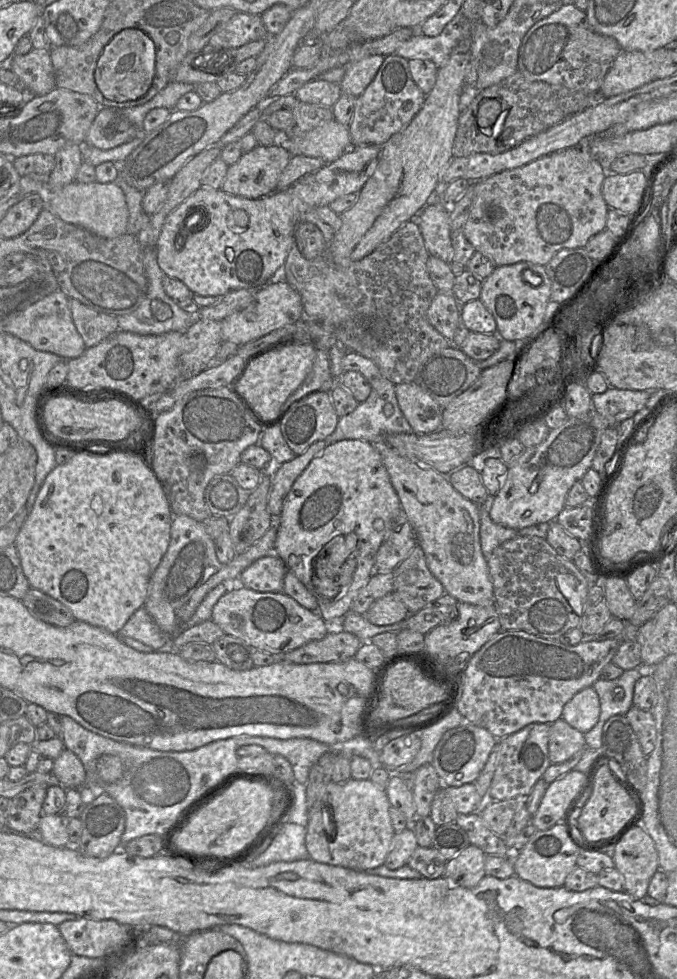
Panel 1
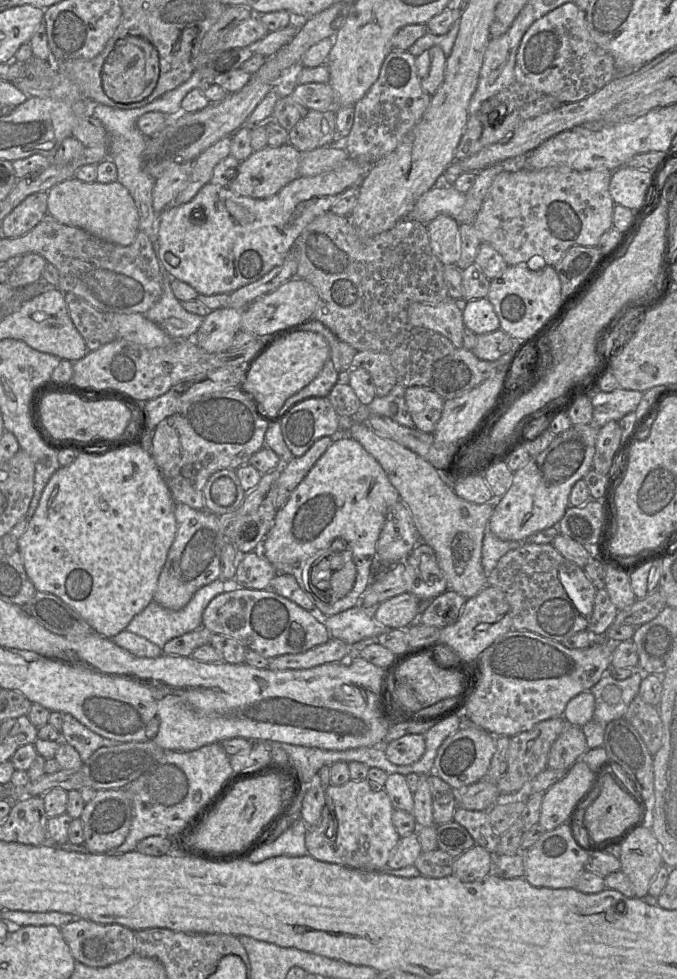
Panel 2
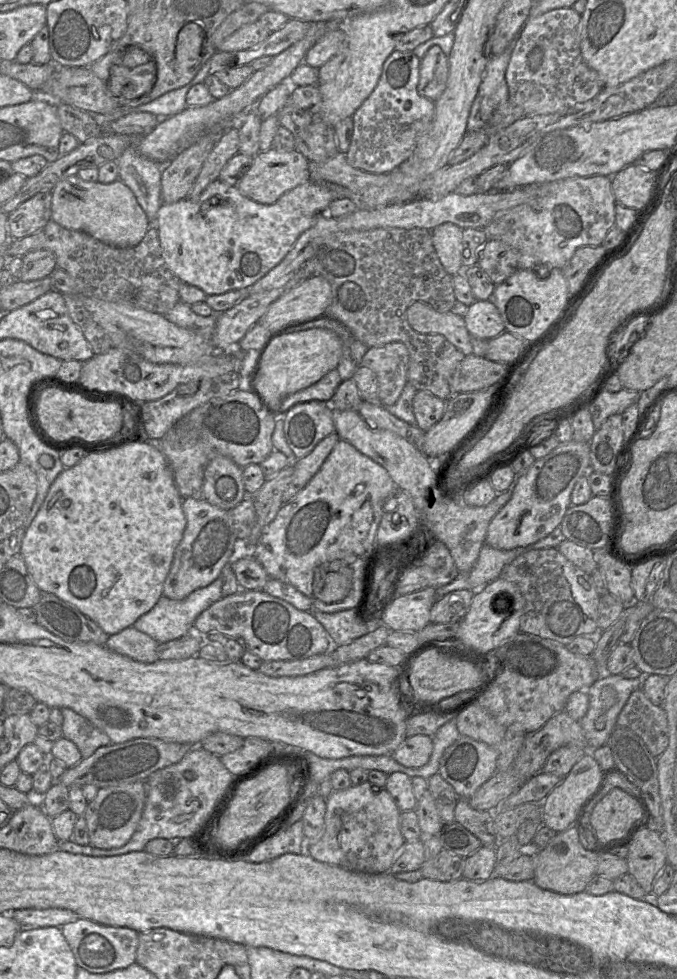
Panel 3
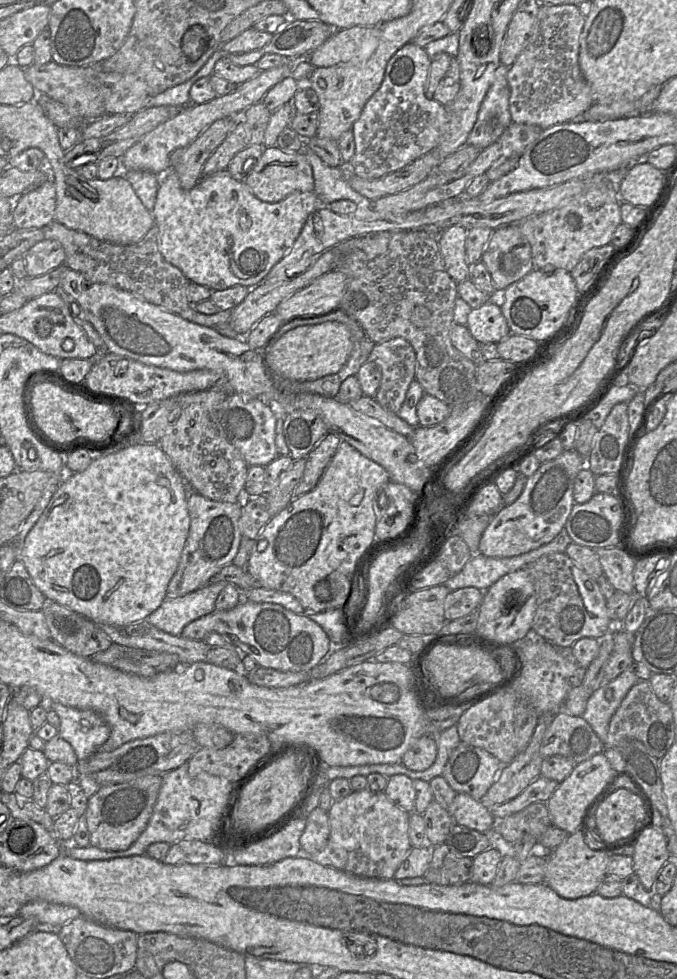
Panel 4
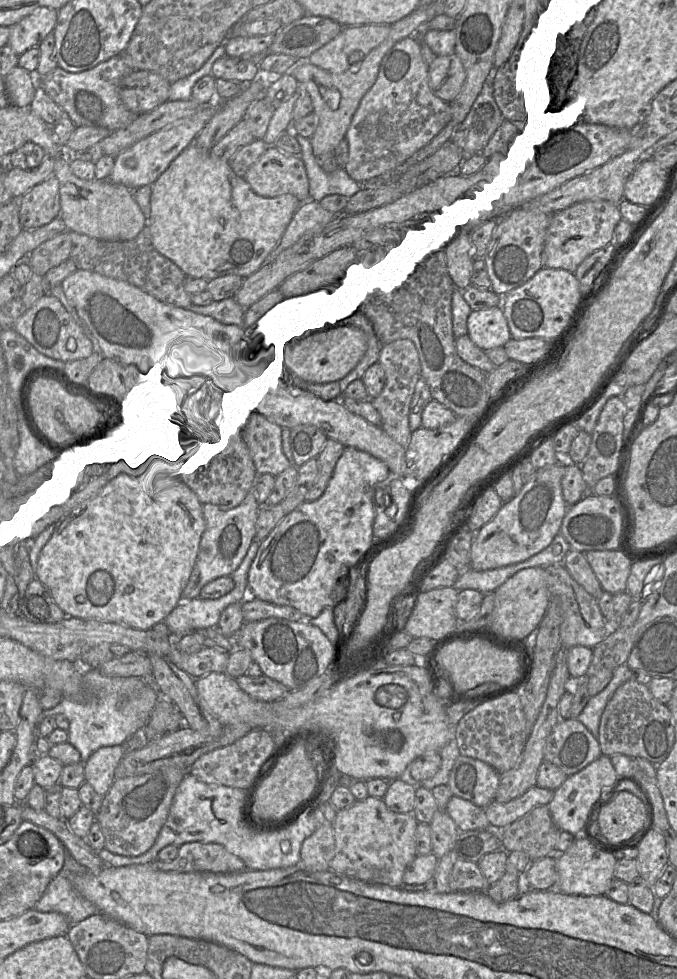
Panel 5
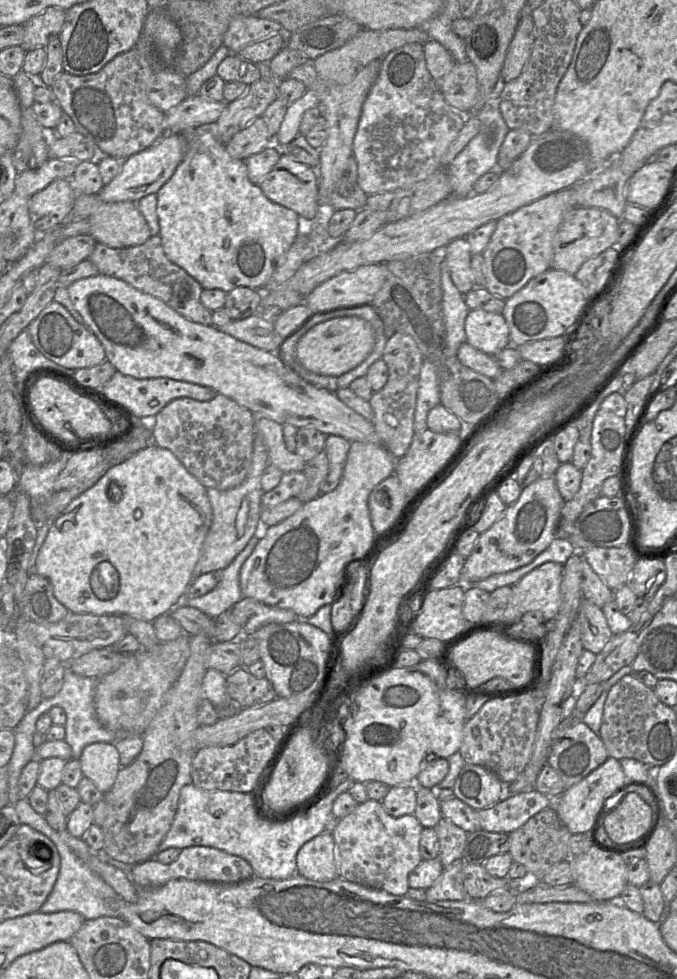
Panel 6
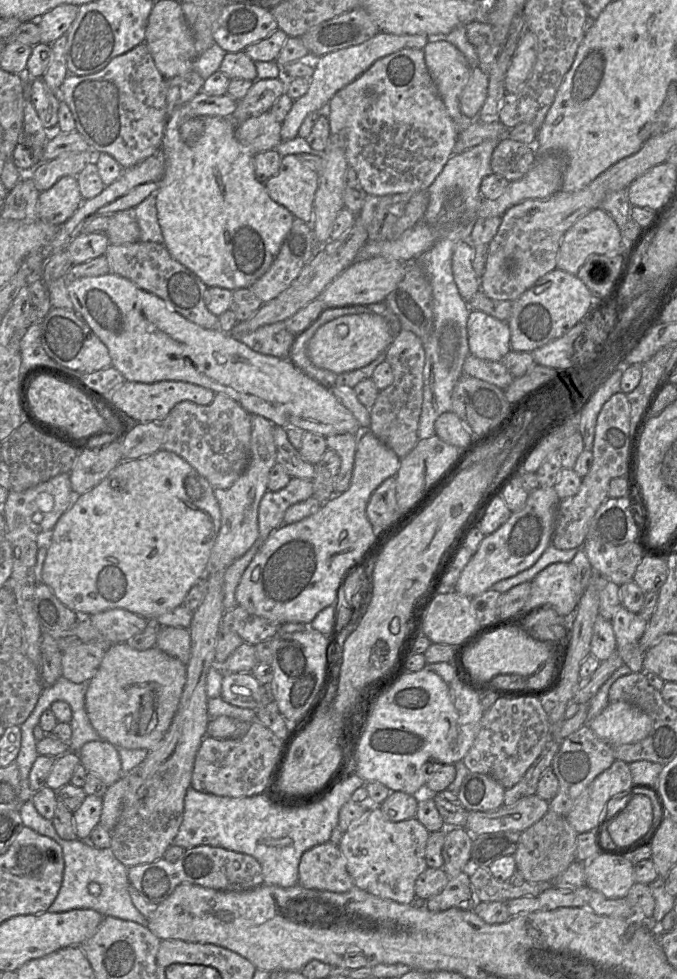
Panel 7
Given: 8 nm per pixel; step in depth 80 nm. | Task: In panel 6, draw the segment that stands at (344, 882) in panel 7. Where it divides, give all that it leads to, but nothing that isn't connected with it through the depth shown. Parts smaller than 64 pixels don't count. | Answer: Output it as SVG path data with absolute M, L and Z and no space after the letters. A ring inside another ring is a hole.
M323 831L306 842L296 857L297 874L317 882L329 882L339 878L335 864L333 835Z

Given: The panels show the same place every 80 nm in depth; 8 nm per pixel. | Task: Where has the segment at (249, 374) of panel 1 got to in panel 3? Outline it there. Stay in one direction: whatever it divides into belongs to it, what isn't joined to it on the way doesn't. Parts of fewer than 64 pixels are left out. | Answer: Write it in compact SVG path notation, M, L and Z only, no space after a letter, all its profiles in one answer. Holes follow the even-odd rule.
M309 328L281 335L275 338L262 359L257 364L250 380L251 389L273 412L281 410L285 397L299 392L318 382L328 372L337 369L343 352L341 338L332 330L326 328Z

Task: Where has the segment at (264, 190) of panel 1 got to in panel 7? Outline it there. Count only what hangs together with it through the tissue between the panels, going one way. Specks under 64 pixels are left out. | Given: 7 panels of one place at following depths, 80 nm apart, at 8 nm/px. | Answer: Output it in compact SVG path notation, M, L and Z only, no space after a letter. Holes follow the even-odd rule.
M291 154L282 157L279 171L266 181L265 187L269 196L296 218L313 223L318 184L319 174L297 155Z

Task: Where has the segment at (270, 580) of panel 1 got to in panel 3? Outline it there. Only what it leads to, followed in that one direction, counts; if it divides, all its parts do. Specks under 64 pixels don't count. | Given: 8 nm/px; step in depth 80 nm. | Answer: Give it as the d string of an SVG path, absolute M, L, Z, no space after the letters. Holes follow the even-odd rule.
M239 553L230 565L240 590L262 590L270 579L263 566L250 553Z

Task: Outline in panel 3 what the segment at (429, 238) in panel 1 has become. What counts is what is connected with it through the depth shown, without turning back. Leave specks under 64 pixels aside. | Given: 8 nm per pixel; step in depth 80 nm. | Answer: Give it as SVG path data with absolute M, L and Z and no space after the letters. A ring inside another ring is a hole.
M447 222L431 230L436 253L447 273L451 276L462 273L463 229Z

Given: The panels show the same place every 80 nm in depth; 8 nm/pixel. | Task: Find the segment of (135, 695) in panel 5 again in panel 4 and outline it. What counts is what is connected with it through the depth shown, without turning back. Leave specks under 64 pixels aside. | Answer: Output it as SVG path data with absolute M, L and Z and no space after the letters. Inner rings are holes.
M46 701L48 710L55 711L60 717L58 728L59 737L67 741L74 749L78 762L87 760L93 753L99 750L111 735L111 729L100 714L93 710L83 710L63 705L58 702Z

